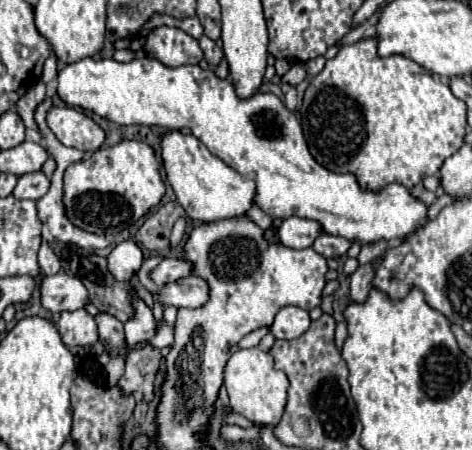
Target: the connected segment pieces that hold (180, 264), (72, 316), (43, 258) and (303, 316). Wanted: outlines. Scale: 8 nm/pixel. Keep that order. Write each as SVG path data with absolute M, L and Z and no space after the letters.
M163 259L151 273L151 281L155 281L157 285L163 285L163 283L171 283L171 281L177 281L181 277L187 277L191 275L191 265L183 259Z
M79 309L73 313L63 311L61 319L57 323L57 329L67 347L85 347L85 345L91 345L97 341L95 319L85 309Z
M43 241L41 249L39 249L39 267L41 267L41 271L45 275L55 275L61 269L61 261L53 253L53 249L51 249L51 245L47 241Z
M283 307L271 325L271 333L277 339L297 339L301 337L311 325L309 313L299 307Z

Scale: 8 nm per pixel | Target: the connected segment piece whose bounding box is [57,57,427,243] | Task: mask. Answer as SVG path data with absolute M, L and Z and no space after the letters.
M85 57L85 59L77 61L77 63L65 65L65 67L59 71L59 75L57 75L57 95L59 95L61 101L65 101L69 107L81 107L81 109L93 111L93 113L97 113L97 115L101 115L101 117L105 117L105 119L109 119L109 121L119 123L119 125L135 125L135 123L139 123L139 125L159 125L159 127L173 129L173 131L175 131L175 129L183 129L183 127L191 129L191 133L193 133L215 157L219 157L221 161L225 161L229 167L233 167L233 169L239 171L241 175L255 179L255 185L257 185L255 203L257 203L267 215L271 215L271 217L275 217L275 219L287 219L287 217L293 217L293 215L303 217L303 219L313 219L313 221L319 221L319 223L321 223L321 227L323 227L325 233L329 233L329 235L341 235L341 237L345 237L345 239L361 241L361 243L373 243L373 241L379 241L379 239L387 239L387 241L403 239L409 231L415 231L415 229L425 221L427 207L425 207L421 201L413 199L413 197L409 195L409 191L407 191L403 185L391 183L391 185L383 187L381 191L365 191L365 189L359 187L357 179L355 179L351 173L341 175L341 173L333 173L333 171L321 167L321 165L313 159L313 155L309 153L309 149L307 149L307 143L305 143L305 137L303 137L303 131L301 131L301 125L299 125L297 117L279 101L279 97L275 97L273 93L255 93L251 99L245 99L245 101L243 101L243 99L239 99L239 97L235 95L235 89L233 89L233 85L231 85L229 81L219 79L213 71L205 71L205 69L201 69L199 65L165 67L161 61L149 59L149 57L135 57L135 59L129 61L129 63L119 63L119 61L115 61L115 59L103 59L103 57Z

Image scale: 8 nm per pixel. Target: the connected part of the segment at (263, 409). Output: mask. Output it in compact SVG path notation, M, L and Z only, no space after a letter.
M259 347L237 349L225 367L225 387L229 393L229 405L257 425L277 425L283 417L283 405L287 405L287 375L275 369L275 361Z

